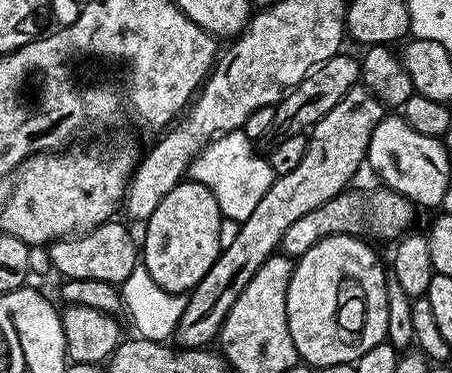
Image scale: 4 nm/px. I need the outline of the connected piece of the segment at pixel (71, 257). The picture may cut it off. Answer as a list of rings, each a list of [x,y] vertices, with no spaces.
[[[113,218],[90,232],[52,241],[47,245],[52,268],[60,271],[64,280],[90,278],[117,286],[123,284],[126,278],[130,278],[130,270],[138,266],[138,240],[128,233],[127,223],[119,224],[118,221]]]

